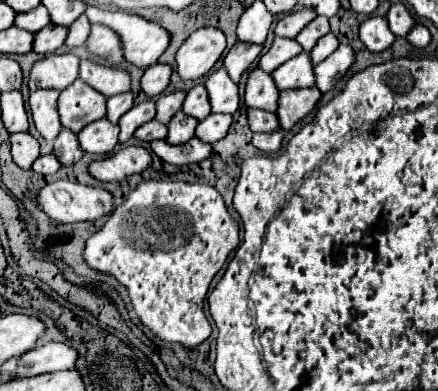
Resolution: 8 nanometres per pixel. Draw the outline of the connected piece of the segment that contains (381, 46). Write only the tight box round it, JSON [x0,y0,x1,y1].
[359,16,395,52]

